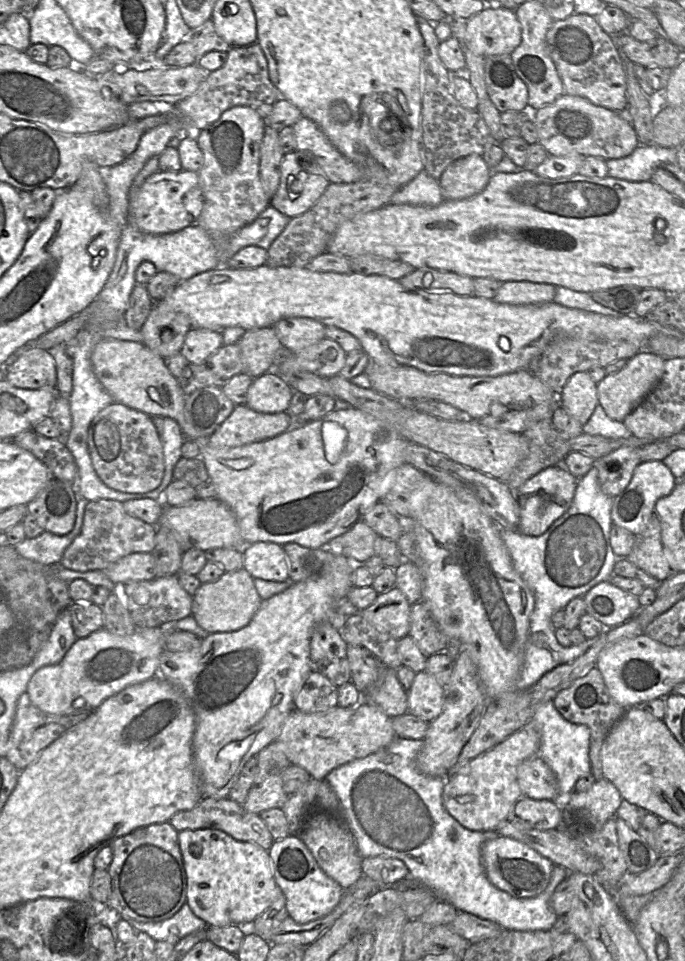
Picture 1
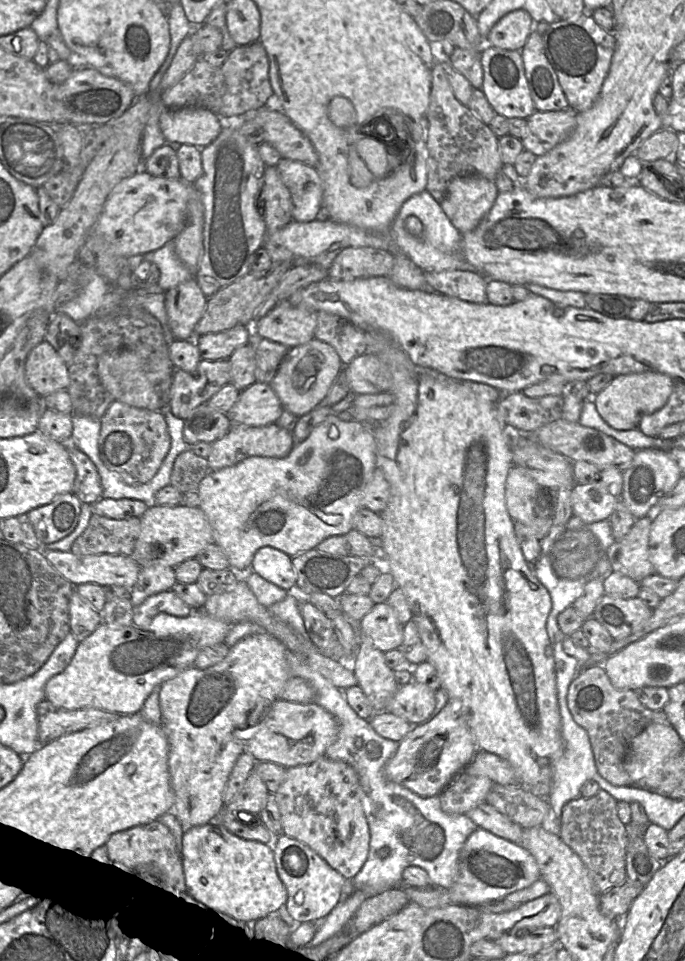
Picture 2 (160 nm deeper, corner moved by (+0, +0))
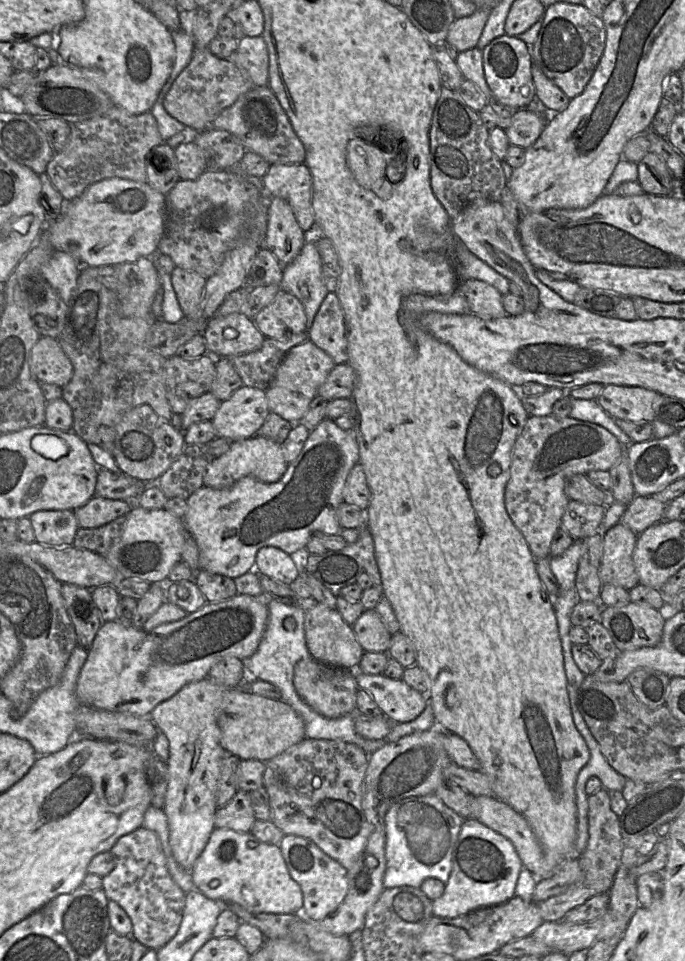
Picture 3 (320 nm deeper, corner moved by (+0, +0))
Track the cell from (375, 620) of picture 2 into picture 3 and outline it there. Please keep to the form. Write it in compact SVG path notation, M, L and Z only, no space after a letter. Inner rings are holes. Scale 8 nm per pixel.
M365 610L352 625L364 652L387 652L392 635L387 631L376 610Z

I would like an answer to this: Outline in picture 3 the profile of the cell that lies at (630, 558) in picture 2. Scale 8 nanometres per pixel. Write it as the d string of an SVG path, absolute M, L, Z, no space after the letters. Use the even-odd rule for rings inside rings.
M621 522L605 531L598 572L602 584L617 585L629 591L639 583L633 562L637 538L638 535Z

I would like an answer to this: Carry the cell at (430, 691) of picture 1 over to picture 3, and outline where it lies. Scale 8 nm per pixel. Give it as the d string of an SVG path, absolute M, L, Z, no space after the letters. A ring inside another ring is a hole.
M356 672L359 689L367 691L392 723L415 720L429 704L427 695L411 688L402 679L395 680L383 674L369 675Z

